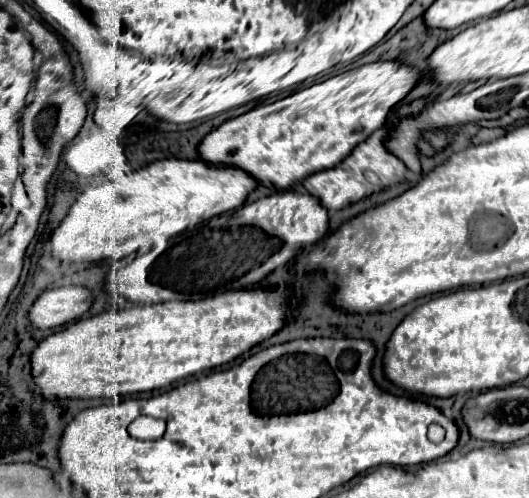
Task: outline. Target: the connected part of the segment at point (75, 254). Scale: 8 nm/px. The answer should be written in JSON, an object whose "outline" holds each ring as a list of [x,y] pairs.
{"outline":[[[163,158],[147,164],[145,168],[135,170],[123,182],[105,182],[95,188],[85,188],[75,204],[71,206],[69,214],[63,220],[63,228],[59,226],[51,236],[51,252],[55,258],[65,262],[95,262],[103,258],[121,260],[129,254],[141,252],[153,246],[159,238],[171,238],[181,232],[194,230],[197,224],[225,214],[229,210],[237,210],[245,204],[247,196],[259,184],[251,174],[241,168],[205,162],[205,160],[185,160],[185,158]]]}

